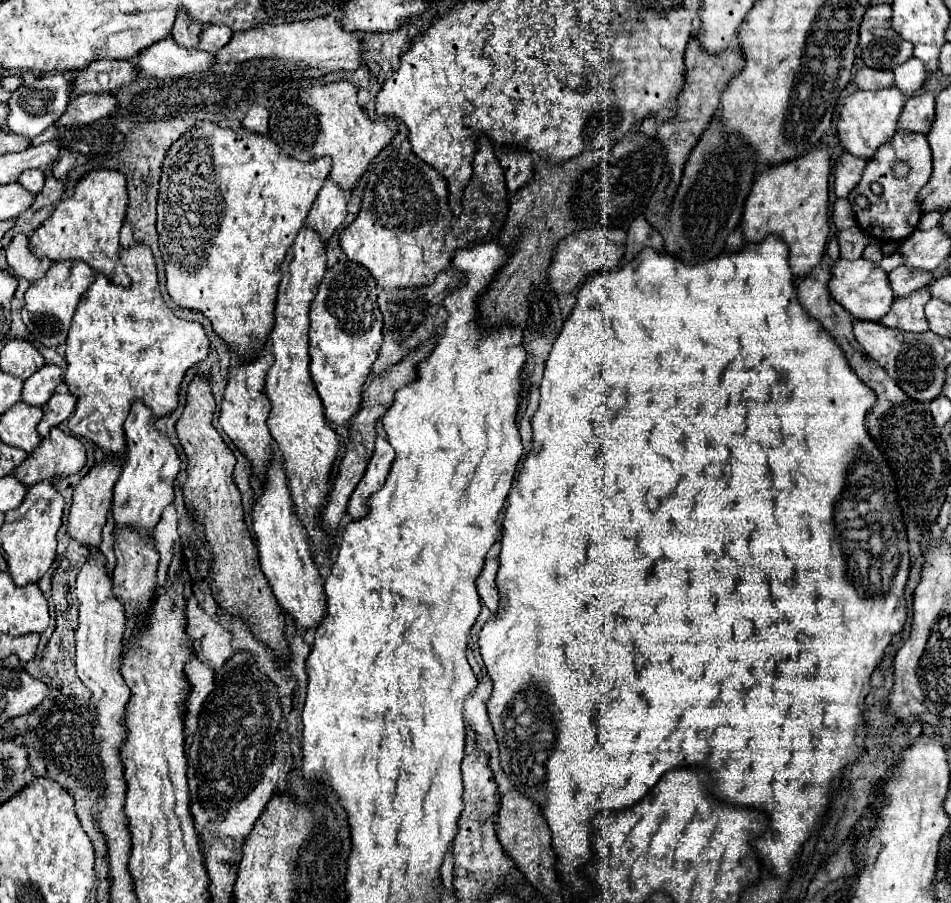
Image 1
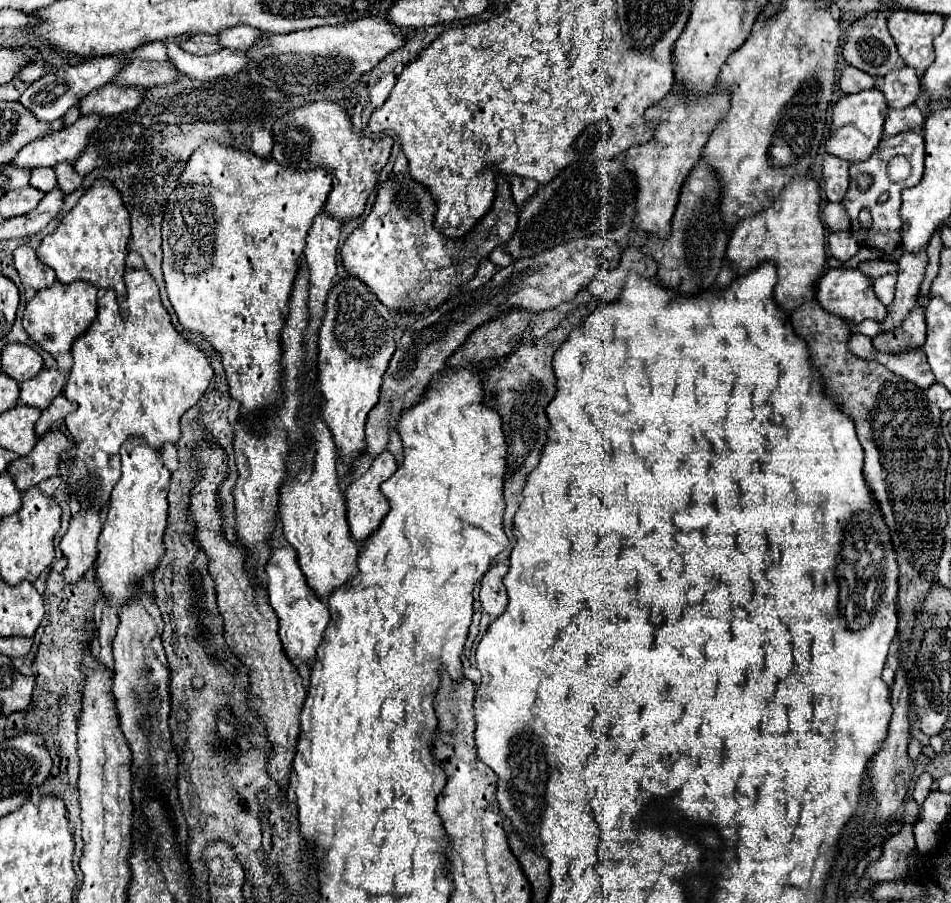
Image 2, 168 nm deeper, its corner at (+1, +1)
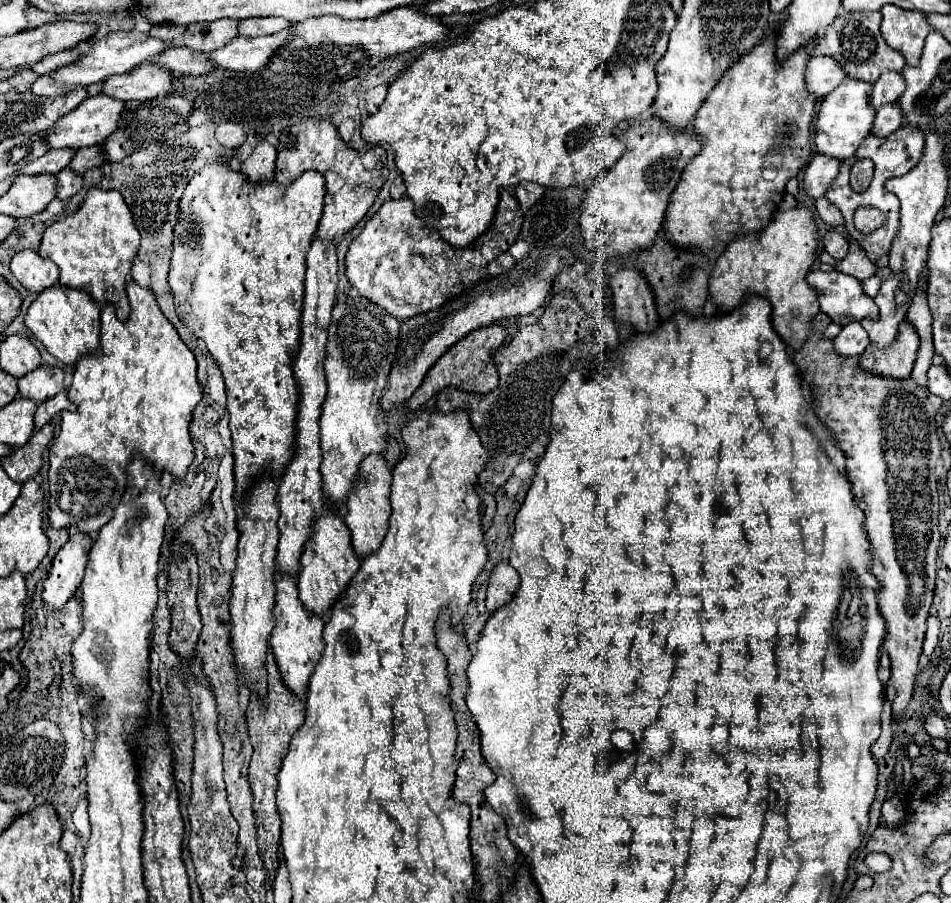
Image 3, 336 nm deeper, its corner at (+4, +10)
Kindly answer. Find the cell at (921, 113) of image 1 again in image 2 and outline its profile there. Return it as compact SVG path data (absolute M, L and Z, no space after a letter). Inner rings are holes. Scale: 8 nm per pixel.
M909 105L905 109L889 109L887 121L885 121L885 135L897 135L909 129L923 127L925 117L919 111L917 105Z

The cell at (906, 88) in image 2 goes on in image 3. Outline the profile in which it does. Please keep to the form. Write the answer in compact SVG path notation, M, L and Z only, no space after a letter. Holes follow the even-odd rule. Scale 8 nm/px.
M888 72L882 74L878 78L878 82L874 82L874 90L870 96L872 106L878 110L884 104L892 104L896 102L896 98L904 92L904 80L900 72Z

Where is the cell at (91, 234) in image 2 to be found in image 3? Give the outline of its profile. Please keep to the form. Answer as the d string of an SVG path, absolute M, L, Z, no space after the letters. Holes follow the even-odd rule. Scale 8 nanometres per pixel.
M90 188L82 206L60 222L46 228L40 244L40 256L52 260L60 268L60 284L82 290L92 296L94 302L112 304L120 322L128 320L130 304L126 298L126 282L130 268L138 256L140 232L134 218L116 190Z

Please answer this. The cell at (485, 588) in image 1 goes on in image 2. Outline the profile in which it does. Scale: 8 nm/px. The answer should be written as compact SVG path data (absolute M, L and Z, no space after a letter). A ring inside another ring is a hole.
M497 563L493 565L481 579L481 591L479 591L479 601L483 605L483 609L497 619L505 607L507 607L507 593L503 587L503 575L507 573L507 563Z

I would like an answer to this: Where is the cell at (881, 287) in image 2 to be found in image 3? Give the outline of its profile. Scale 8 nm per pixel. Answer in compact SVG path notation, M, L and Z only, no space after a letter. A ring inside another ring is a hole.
M872 276L872 278L866 278L866 280L862 280L860 282L862 284L862 290L870 296L870 298L874 298L876 294L878 294L878 290L880 290L880 284L882 284L882 280L878 278L878 276Z

